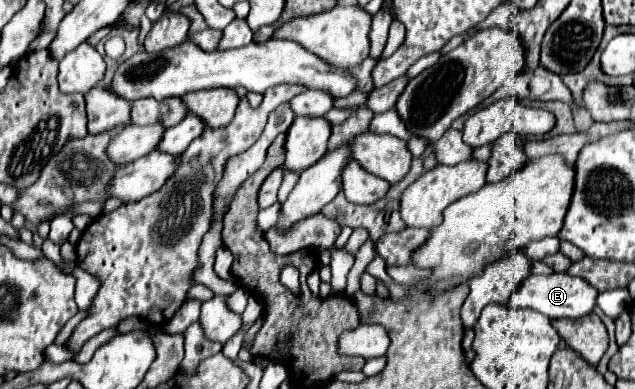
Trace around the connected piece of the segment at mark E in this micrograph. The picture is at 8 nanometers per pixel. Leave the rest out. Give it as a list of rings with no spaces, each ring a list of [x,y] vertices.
[[[552,273],[552,275],[530,275],[526,277],[510,295],[508,307],[510,309],[532,309],[538,313],[544,313],[550,319],[560,319],[560,317],[584,317],[592,313],[596,305],[596,295],[598,291],[588,285],[580,277],[570,277],[568,273]]]

